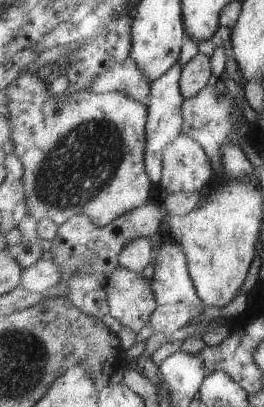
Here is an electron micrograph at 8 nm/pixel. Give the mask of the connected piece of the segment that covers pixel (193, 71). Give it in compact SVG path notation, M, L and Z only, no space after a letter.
M199 53L190 63L183 67L180 80L183 98L190 100L198 95L200 91L207 87L210 77L212 77L210 57Z

